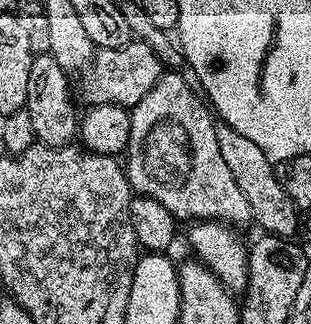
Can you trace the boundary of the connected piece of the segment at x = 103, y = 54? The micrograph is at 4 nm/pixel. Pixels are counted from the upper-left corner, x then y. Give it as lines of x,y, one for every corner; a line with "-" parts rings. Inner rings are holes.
133,38
130,43
121,48
96,48
92,63
84,69
84,100
85,105
117,104
123,108
132,109
152,87
160,80
162,65
160,59
146,46
146,42

